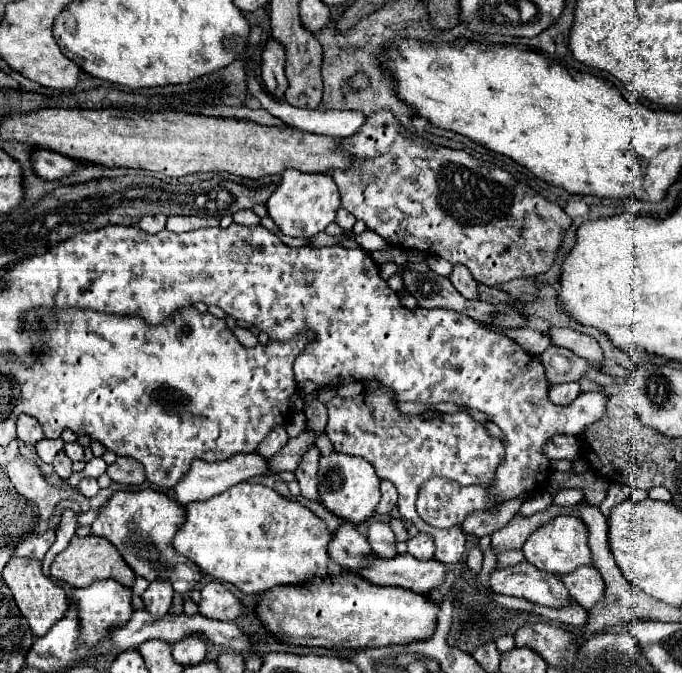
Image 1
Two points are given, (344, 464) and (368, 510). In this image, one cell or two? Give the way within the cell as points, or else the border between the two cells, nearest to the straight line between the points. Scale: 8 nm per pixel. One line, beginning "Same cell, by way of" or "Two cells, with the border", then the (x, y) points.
Same cell, by way of (366, 477)

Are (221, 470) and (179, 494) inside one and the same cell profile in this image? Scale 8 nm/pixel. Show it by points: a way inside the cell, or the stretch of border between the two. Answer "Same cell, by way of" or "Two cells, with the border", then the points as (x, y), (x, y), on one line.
Same cell, by way of (195, 473)

